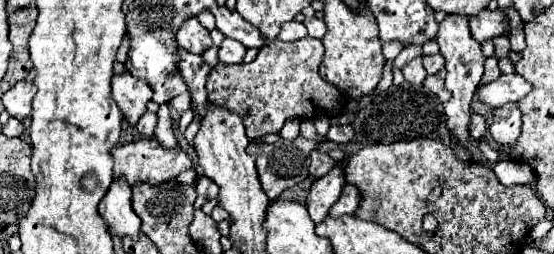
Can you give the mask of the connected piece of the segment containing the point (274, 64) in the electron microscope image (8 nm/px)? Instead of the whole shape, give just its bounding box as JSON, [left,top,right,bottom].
[206,37,346,139]

